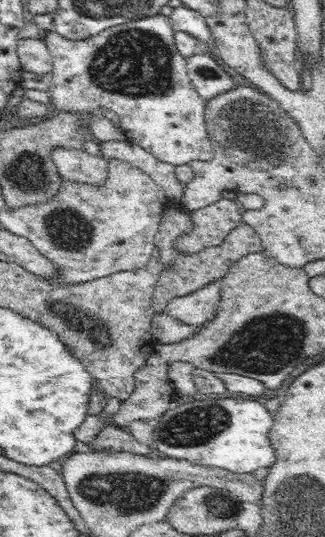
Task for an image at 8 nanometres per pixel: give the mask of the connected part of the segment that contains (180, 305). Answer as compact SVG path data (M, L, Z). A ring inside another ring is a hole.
M217 282L192 294L170 299L165 312L189 326L200 329L206 322L215 318L220 298L220 282Z

